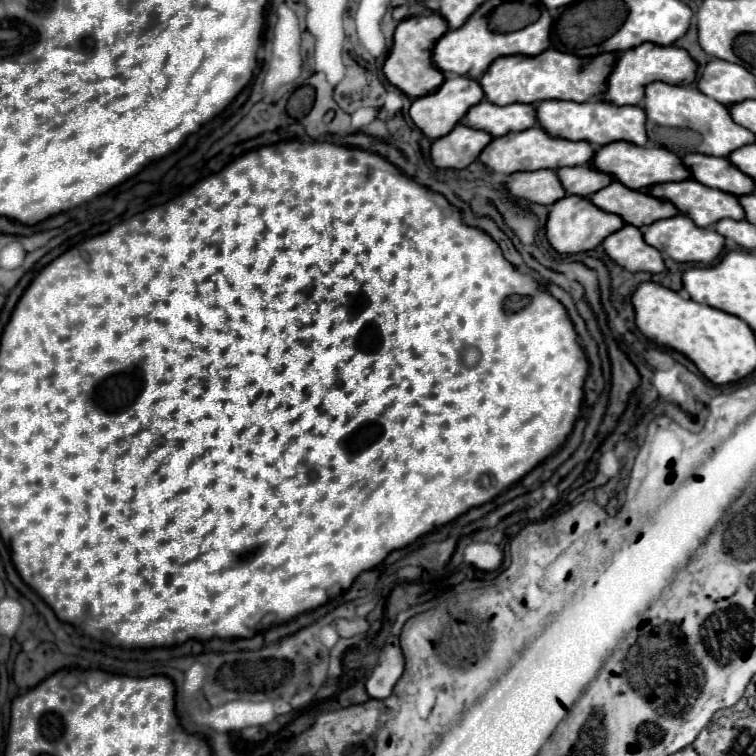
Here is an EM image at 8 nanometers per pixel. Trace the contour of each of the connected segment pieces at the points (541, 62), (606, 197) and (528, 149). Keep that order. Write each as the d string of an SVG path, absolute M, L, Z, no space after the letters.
M555 48L545 50L539 56L501 56L497 58L479 84L485 90L485 98L493 104L505 106L513 102L537 104L543 100L573 100L573 102L587 102L591 98L599 98L607 90L607 78L615 68L619 54L599 54L593 60L579 58L571 52L561 52Z
M617 180L613 184L609 184L607 188L595 192L589 200L597 208L601 208L605 212L613 212L613 214L621 216L627 224L633 224L637 228L641 228L645 224L653 224L663 218L673 218L679 214L679 210L671 202L659 200L645 192L631 190Z
M533 126L521 132L511 132L499 138L493 138L493 142L487 144L487 148L481 152L479 160L487 164L493 172L501 174L513 174L513 172L525 172L525 170L539 170L539 168L563 168L563 166L581 166L589 164L595 156L595 148L585 142L571 142L565 138L553 138L543 128Z

